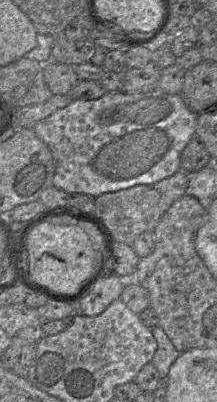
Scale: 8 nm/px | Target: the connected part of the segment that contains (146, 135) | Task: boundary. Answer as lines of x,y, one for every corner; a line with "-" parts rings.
158,88
142,93
114,91
106,92
103,96
94,100
72,100
66,107
57,110
47,118
34,124
32,130
49,147
52,153
55,162
52,186
68,194
86,194
96,198
102,194
116,192
137,185
155,184
178,172
181,169
181,153
189,141
196,136
198,115
200,114
195,114
186,106
180,94
166,93

